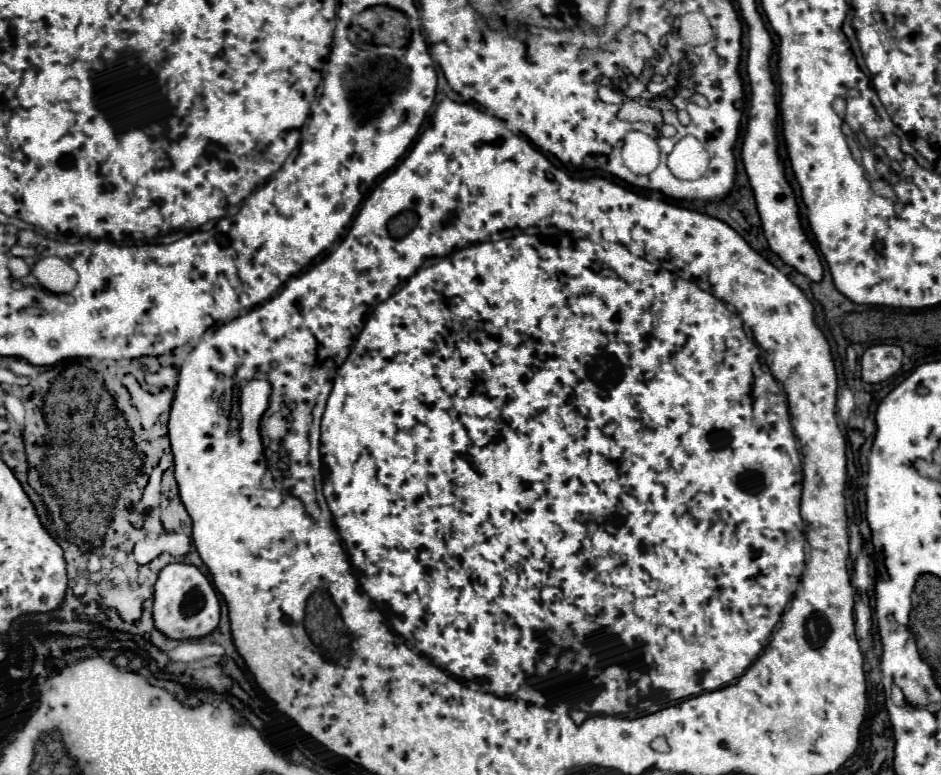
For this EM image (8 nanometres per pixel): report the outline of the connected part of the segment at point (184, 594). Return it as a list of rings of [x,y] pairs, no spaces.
[[[168,564],[162,568],[158,582],[154,586],[154,626],[166,638],[172,640],[190,640],[204,638],[218,628],[220,620],[220,602],[216,590],[208,582],[208,578],[190,564]]]

